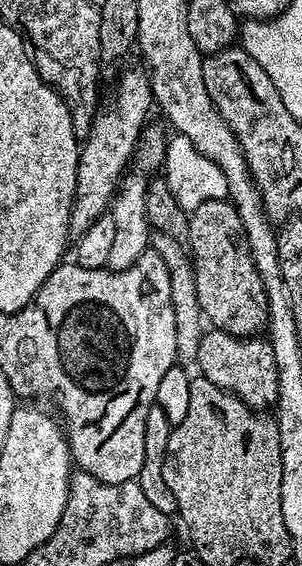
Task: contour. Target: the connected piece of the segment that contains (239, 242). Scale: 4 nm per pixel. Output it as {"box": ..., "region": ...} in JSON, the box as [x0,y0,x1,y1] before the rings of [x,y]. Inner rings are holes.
{"box":[186,198,267,338],"region":[[[227,198],[205,200],[205,204],[190,211],[186,241],[189,243],[189,253],[195,267],[197,300],[203,309],[204,319],[214,329],[223,330],[226,334],[232,334],[238,338],[258,335],[267,325],[267,293],[261,272],[257,270],[257,264],[253,260],[245,224],[234,202]]]}

